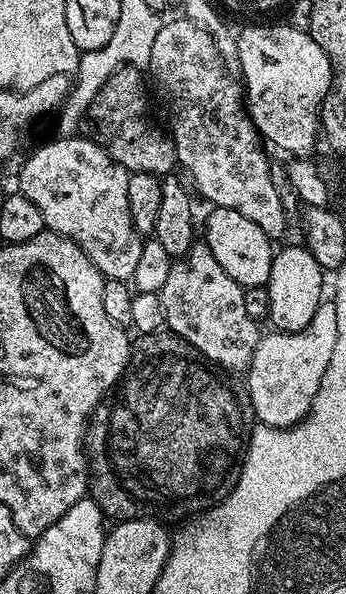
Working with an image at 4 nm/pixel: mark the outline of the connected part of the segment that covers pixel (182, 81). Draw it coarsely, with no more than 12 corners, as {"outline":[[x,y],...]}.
{"outline":[[166,20],[147,71],[177,162],[277,241],[287,211],[210,34]]}

